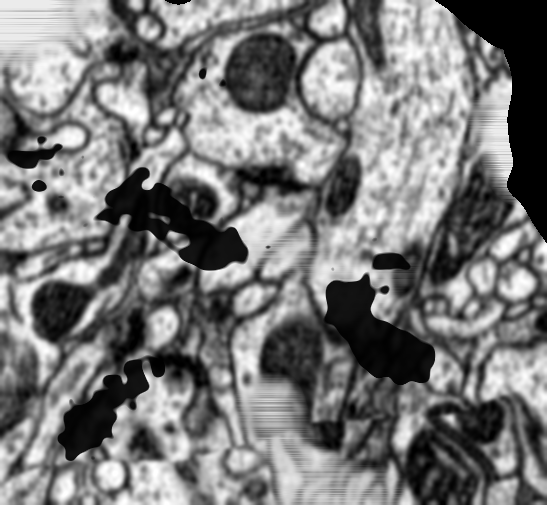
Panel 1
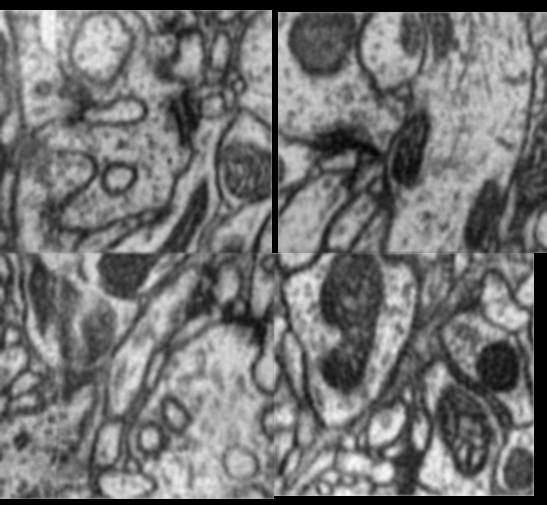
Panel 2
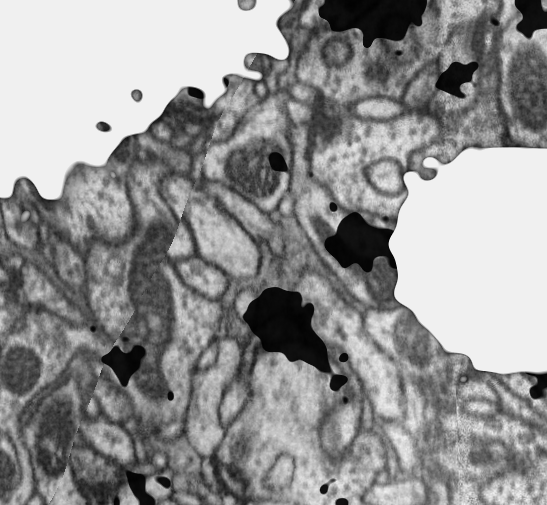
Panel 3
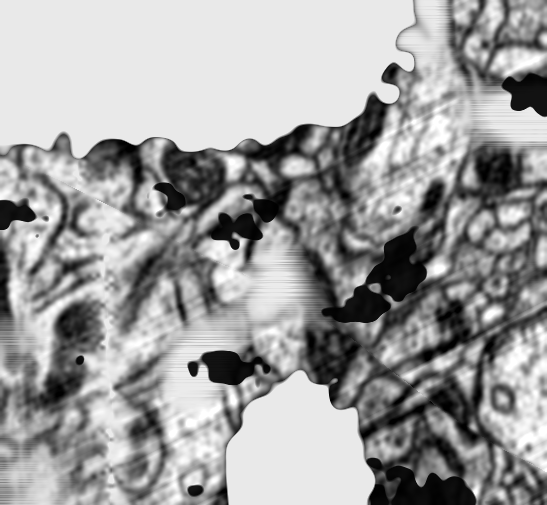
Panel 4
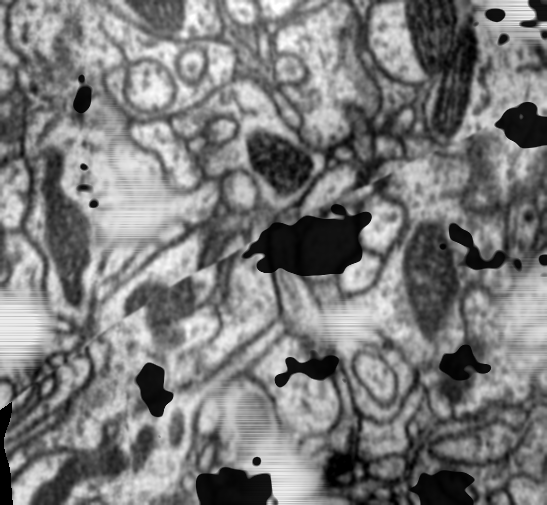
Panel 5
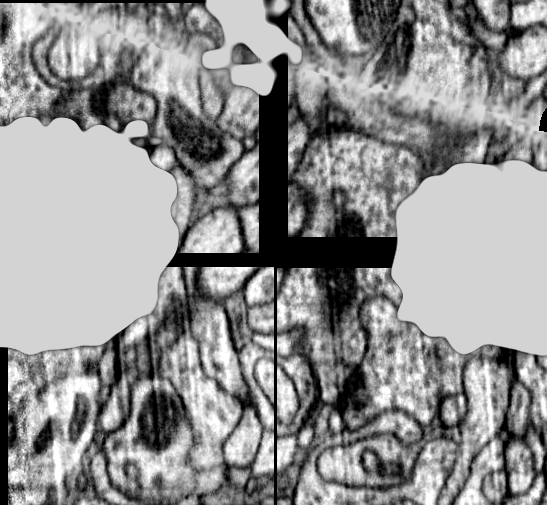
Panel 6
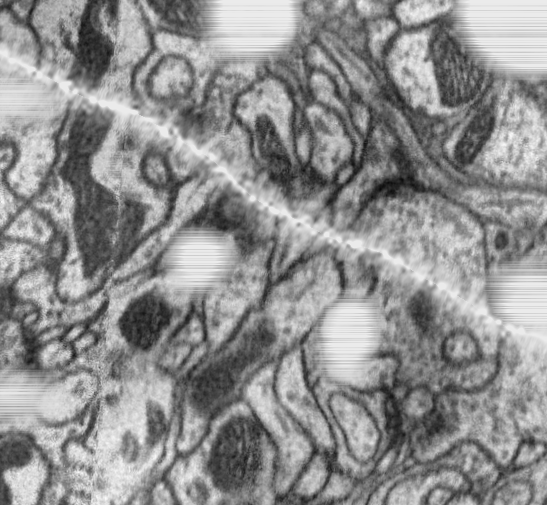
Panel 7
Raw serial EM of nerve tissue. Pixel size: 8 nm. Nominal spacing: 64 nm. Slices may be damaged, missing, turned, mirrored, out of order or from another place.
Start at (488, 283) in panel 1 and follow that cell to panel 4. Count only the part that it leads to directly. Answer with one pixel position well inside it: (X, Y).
(484, 222)

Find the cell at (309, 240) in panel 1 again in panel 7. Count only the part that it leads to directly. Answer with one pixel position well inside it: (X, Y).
(359, 276)

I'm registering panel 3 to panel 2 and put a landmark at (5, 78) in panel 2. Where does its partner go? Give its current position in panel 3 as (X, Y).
(495, 71)

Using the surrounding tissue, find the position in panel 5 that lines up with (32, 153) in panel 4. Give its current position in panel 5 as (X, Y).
(118, 145)

